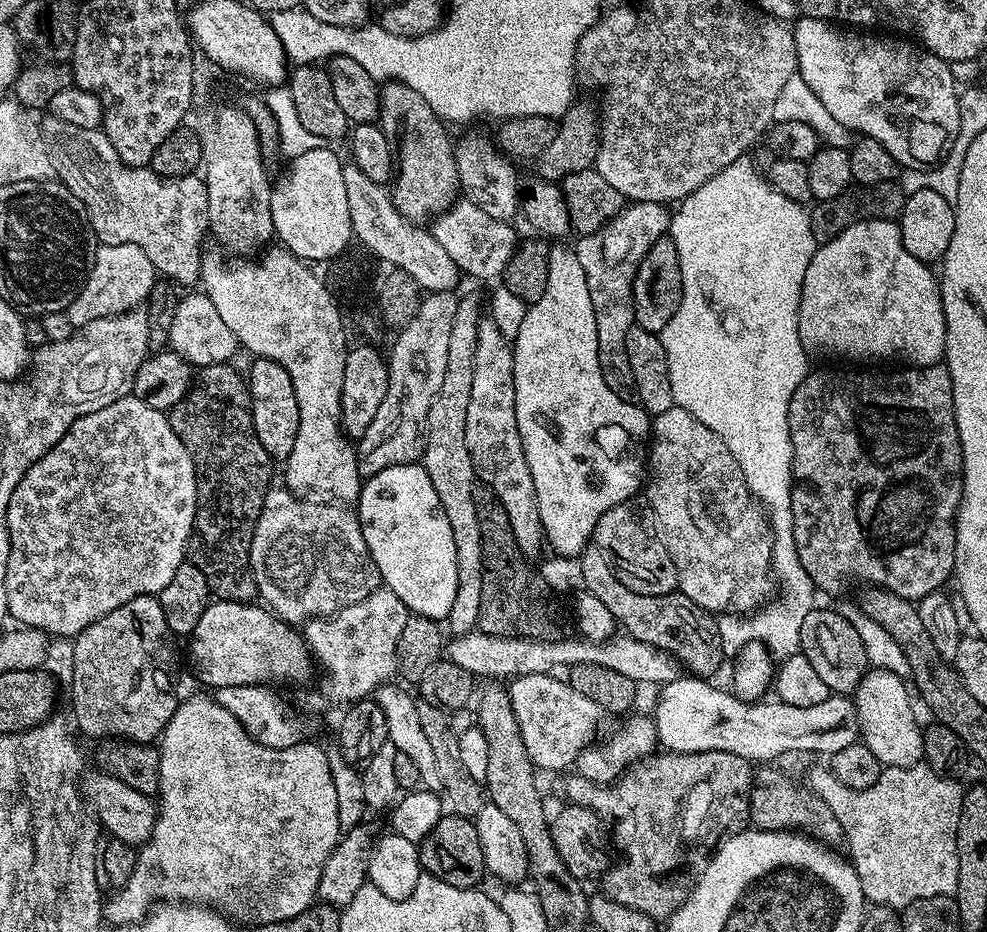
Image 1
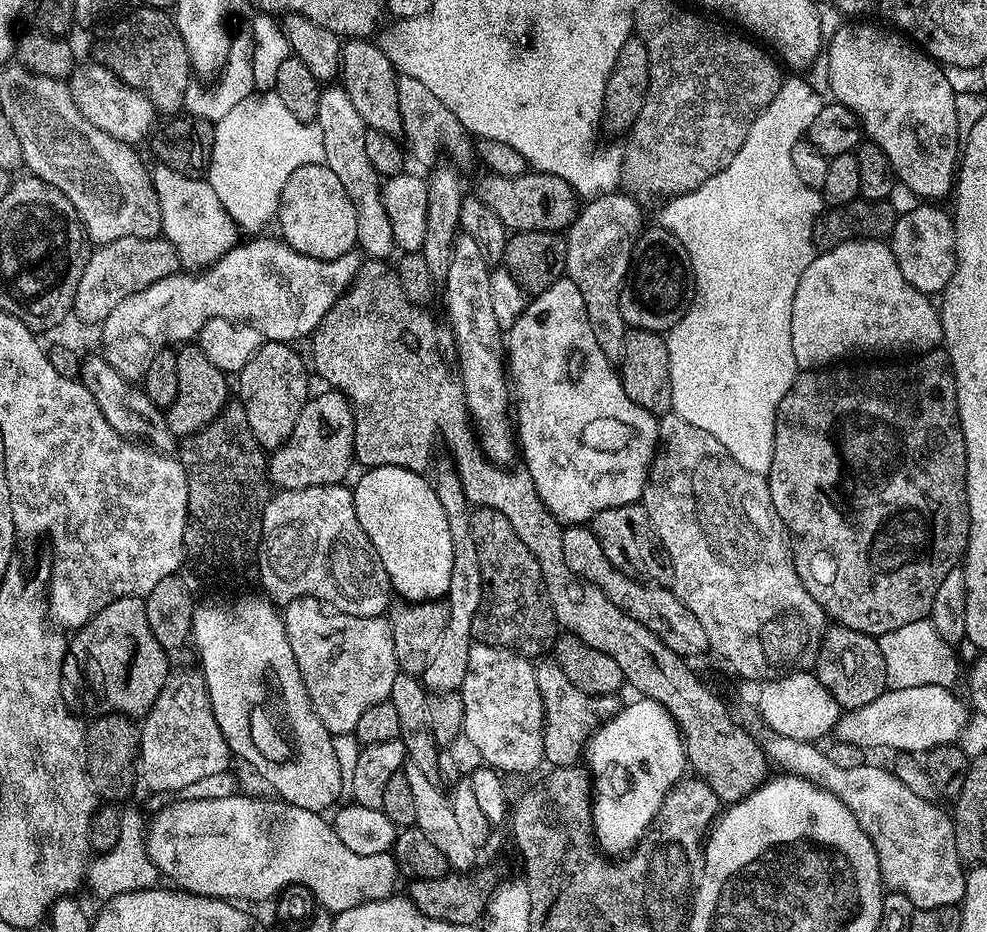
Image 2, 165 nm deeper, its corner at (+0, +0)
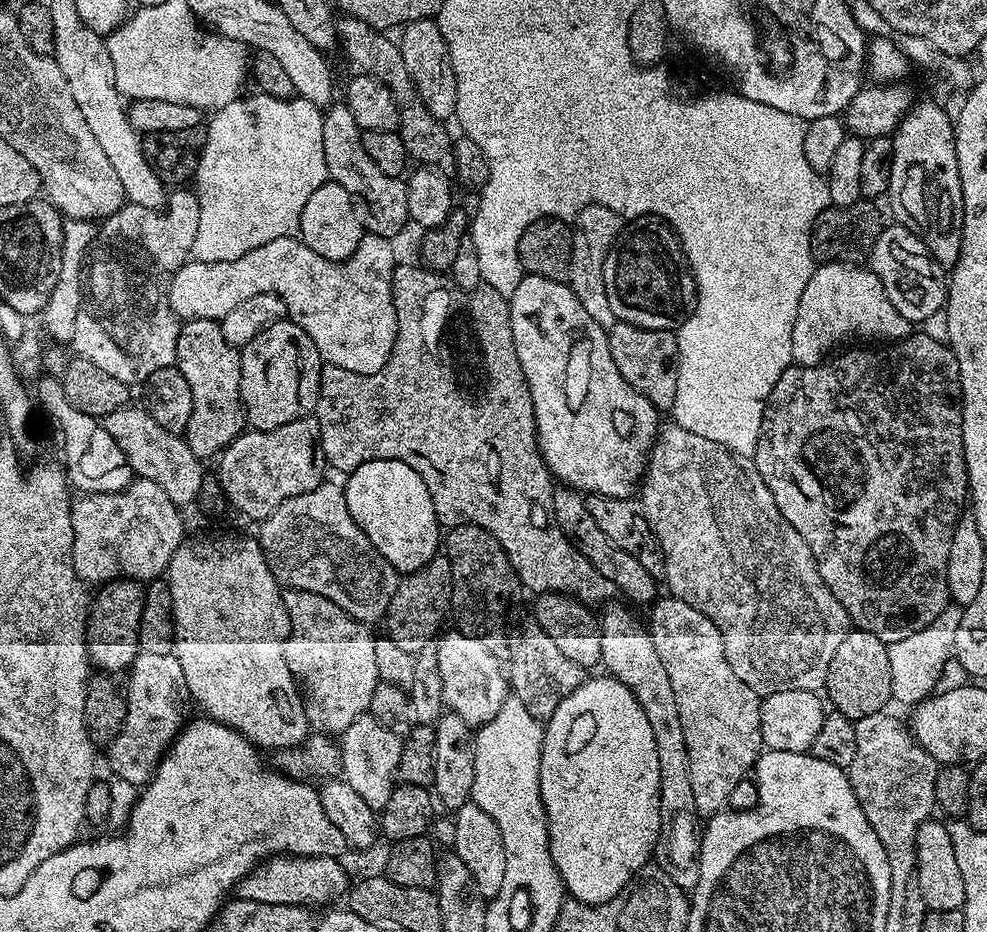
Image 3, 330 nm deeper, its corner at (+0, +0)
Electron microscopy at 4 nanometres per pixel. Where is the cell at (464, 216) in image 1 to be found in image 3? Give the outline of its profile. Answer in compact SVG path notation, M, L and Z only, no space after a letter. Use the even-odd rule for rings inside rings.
M347 103L330 104L323 117L323 154L329 179L351 195L354 212L365 232L396 238L404 224L409 223L407 183L401 177L382 174L382 170L374 166L370 154L366 154L363 135Z

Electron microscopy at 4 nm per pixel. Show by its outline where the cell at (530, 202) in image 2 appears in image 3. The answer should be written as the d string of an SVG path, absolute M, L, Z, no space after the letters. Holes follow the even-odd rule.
M345 15L338 24L338 40L344 44L344 56L348 59L348 64L356 74L367 74L378 78L378 82L382 82L390 90L392 100L396 103L396 108L400 112L400 123L398 131L402 142L406 146L406 150L416 159L420 159L421 165L437 168L439 172L445 174L455 173L456 170L456 154L453 145L448 144L448 132L444 129L445 125L441 121L434 119L426 106L422 102L422 98L418 94L418 90L414 86L414 82L410 78L410 70L406 70L406 62L402 62L402 54L400 53L400 45L395 39L387 40L385 33L378 28L371 28L370 25L362 22L358 18Z

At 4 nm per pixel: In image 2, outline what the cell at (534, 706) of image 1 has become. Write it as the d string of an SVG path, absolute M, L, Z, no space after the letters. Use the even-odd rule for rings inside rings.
M479 642L473 643L469 650L469 665L463 684L458 689L464 703L463 735L478 746L485 765L501 773L532 772L544 760L544 703L536 685L536 670L529 657Z

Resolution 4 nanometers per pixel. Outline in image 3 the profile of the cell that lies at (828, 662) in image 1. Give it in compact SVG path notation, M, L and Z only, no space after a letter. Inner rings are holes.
M849 630L842 638L834 658L830 658L830 670L826 674L826 696L831 707L853 722L870 718L870 714L885 711L892 700L889 645L874 634Z

